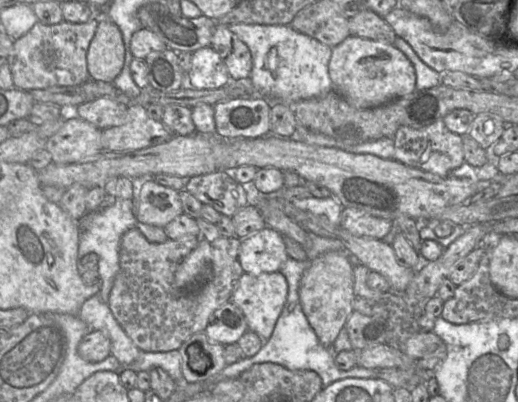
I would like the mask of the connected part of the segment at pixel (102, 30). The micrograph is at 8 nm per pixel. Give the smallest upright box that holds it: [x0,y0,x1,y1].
[87,17,125,83]

